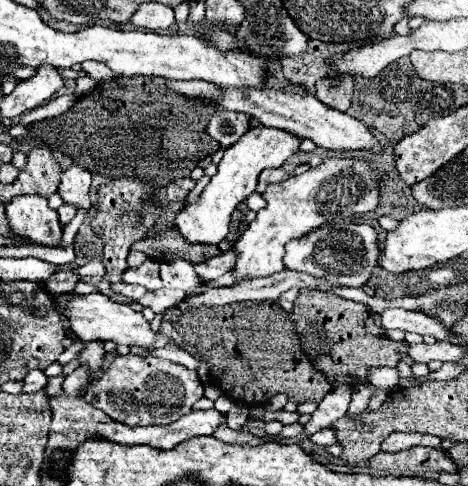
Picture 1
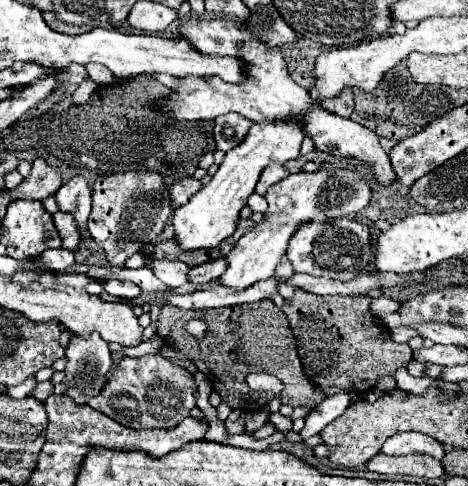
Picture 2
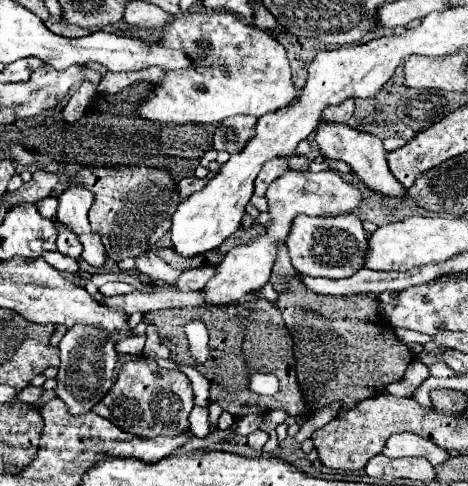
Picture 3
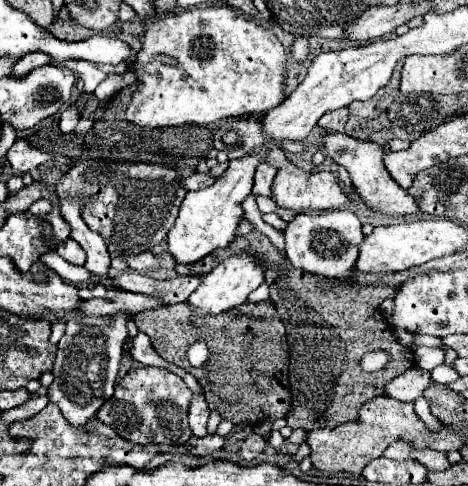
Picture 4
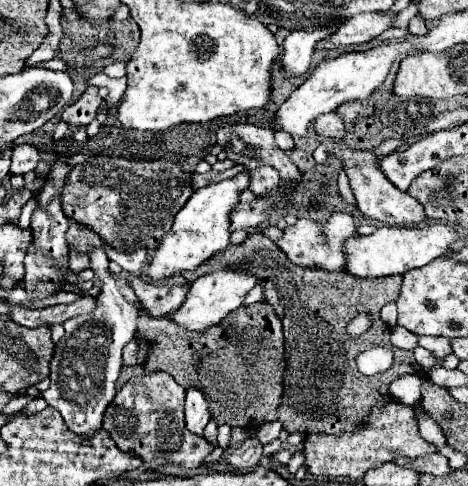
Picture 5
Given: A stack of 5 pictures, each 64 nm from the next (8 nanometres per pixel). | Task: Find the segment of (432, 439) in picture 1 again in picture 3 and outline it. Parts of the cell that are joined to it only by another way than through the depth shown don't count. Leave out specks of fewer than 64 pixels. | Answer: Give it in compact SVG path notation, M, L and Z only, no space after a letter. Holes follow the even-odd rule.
M404 432L404 434L396 434L392 436L382 454L390 456L390 458L402 458L402 456L424 456L428 458L434 466L438 466L440 462L444 462L448 458L448 452L436 444L432 444L432 440L416 436L412 432Z

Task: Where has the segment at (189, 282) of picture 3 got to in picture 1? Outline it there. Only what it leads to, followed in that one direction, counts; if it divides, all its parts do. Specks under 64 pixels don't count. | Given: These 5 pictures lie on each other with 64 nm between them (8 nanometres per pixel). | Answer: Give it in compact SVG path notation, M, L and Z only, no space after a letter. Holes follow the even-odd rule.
M228 250L216 258L210 258L206 262L200 262L196 264L196 274L202 278L202 280L216 280L220 278L222 274L230 272L236 264L236 250Z

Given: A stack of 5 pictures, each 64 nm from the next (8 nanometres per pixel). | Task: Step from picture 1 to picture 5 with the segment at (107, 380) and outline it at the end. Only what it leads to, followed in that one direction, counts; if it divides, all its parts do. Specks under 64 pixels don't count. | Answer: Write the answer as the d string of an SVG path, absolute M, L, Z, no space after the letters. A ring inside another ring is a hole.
M146 372L128 380L116 392L112 404L104 412L104 428L116 440L118 448L126 448L144 458L148 470L162 464L182 464L186 468L198 466L216 448L206 438L192 434L184 422L186 390L168 372Z

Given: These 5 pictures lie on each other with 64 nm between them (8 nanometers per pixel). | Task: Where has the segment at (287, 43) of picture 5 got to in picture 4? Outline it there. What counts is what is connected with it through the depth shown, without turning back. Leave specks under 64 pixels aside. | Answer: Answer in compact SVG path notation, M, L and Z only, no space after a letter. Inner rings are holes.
M296 38L294 46L292 46L292 58L302 64L306 60L306 56L308 56L308 42L304 38Z

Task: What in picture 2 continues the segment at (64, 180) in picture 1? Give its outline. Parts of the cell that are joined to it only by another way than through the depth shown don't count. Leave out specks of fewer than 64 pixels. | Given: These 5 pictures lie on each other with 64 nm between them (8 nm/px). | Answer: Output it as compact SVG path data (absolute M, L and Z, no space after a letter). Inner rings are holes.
M82 174L72 176L56 192L56 202L58 202L58 208L60 210L74 214L76 224L88 236L86 222L88 222L88 216L90 216L90 210L92 210L92 192L90 192L88 180Z

